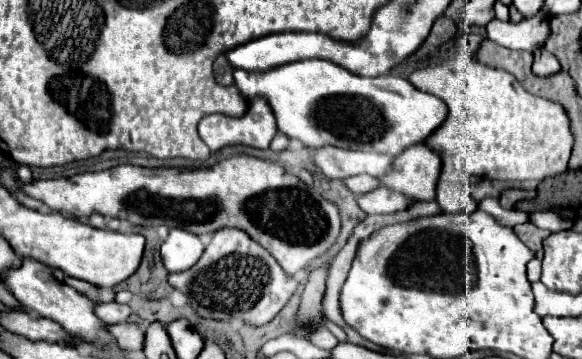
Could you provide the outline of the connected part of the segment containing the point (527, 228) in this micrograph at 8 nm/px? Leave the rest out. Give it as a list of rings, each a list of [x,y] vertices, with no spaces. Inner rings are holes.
[[[530,220],[523,224],[516,225],[514,230],[516,230],[516,234],[520,236],[520,240],[522,240],[524,244],[528,244],[528,248],[534,250],[534,252],[542,250],[542,240],[550,234],[548,230],[542,230],[542,228],[534,226]]]

